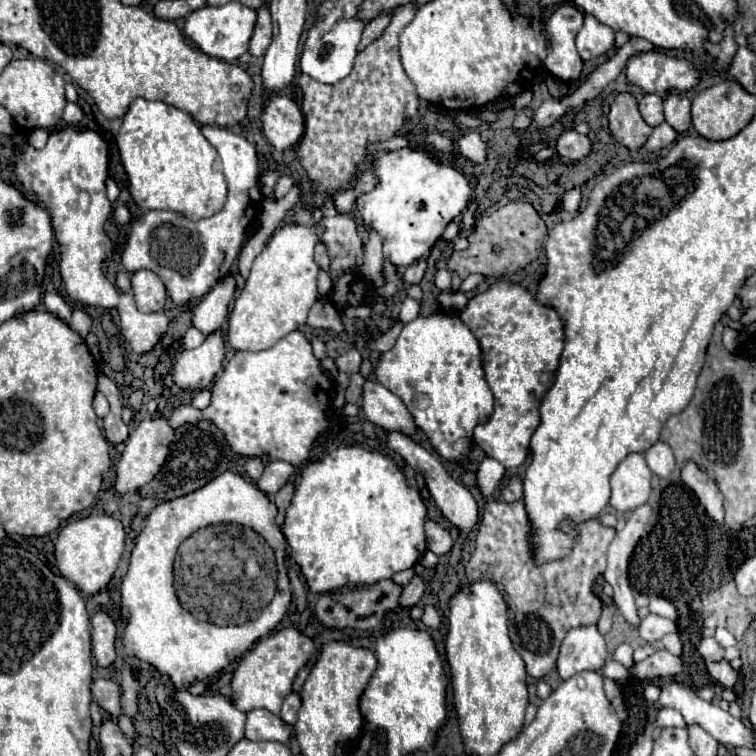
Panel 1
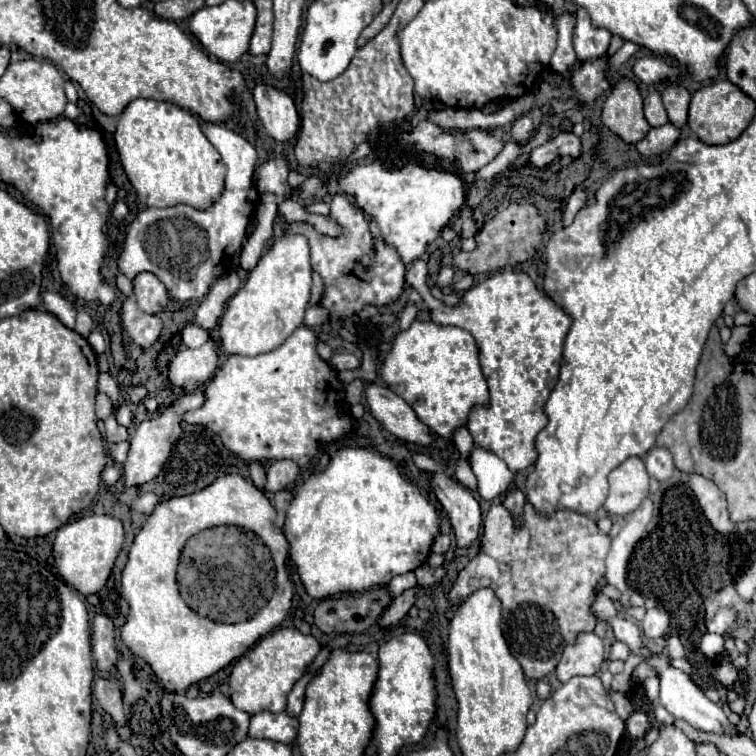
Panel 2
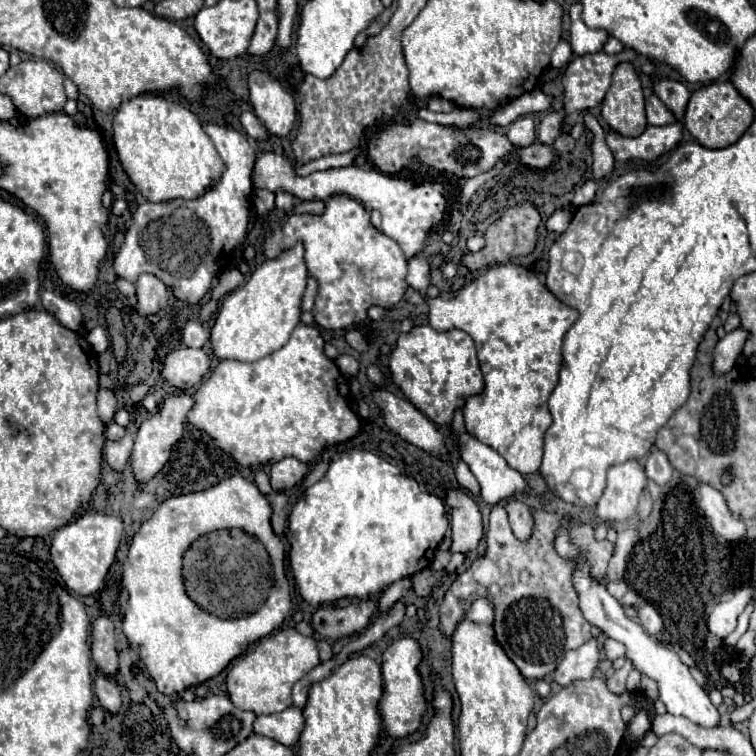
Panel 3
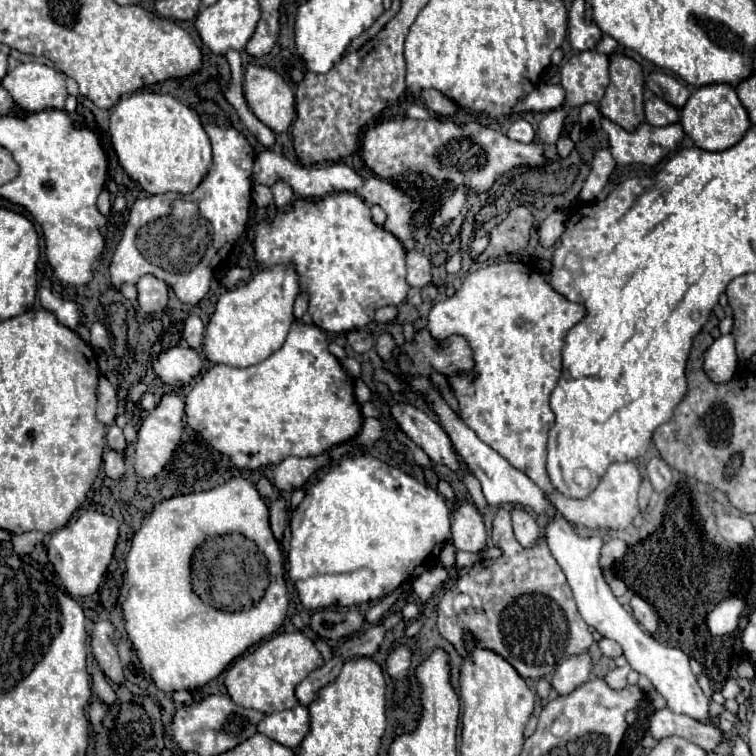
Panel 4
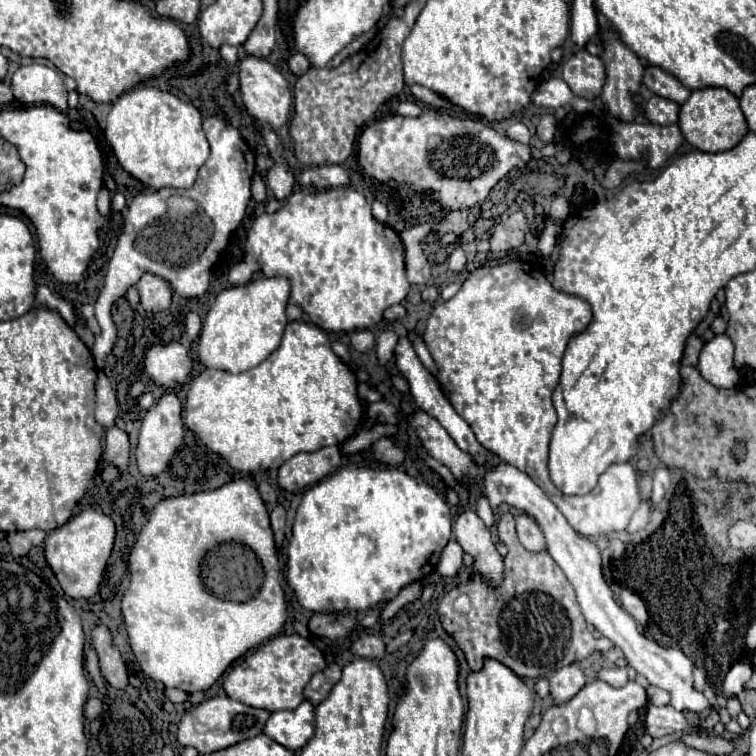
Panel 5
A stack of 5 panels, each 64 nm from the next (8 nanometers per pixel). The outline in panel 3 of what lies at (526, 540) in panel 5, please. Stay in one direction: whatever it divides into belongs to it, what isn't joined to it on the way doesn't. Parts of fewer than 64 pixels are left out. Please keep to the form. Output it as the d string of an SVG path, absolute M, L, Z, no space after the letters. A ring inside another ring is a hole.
M508 500L506 502L506 512L514 530L514 536L522 542L526 542L532 532L534 532L534 518L530 508L522 500Z

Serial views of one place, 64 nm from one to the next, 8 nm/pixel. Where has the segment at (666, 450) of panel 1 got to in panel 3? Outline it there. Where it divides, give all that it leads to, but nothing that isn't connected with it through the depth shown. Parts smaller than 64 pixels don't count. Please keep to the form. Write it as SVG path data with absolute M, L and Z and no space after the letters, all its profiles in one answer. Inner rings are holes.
M654 450L654 452L648 456L644 468L646 468L648 480L656 482L658 486L668 484L670 478L672 478L672 472L674 472L672 466L670 466L670 462L668 462L668 458L666 458L666 454L660 452L660 450Z

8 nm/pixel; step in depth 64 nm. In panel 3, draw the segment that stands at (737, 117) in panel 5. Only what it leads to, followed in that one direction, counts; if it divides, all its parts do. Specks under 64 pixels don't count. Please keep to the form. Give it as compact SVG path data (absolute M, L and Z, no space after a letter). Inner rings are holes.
M718 80L712 82L708 86L702 86L700 90L696 90L690 96L690 102L686 106L686 114L684 114L684 126L686 130L696 138L696 142L704 148L726 148L730 144L734 144L752 124L754 120L754 110L752 106L740 96L738 102L738 92L732 86L730 80Z

